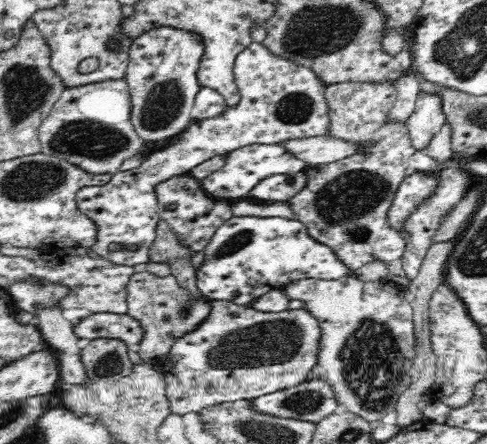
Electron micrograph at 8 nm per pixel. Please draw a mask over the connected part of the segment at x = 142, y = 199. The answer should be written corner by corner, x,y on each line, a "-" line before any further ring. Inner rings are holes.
253,42
236,57
232,74
240,92
240,103
236,107
226,107
226,111
216,117
193,121
180,133
176,143
150,153
140,167
118,171
106,185
83,187
76,193
78,210
96,224
98,235
91,249
98,257
132,267
150,261
149,249
161,220
156,187
166,179
187,175
196,165
245,145
274,145
292,139
328,136
330,114
324,96
327,86
308,66
272,54
264,44
-
112,243
136,245
136,249
124,247
111,251

